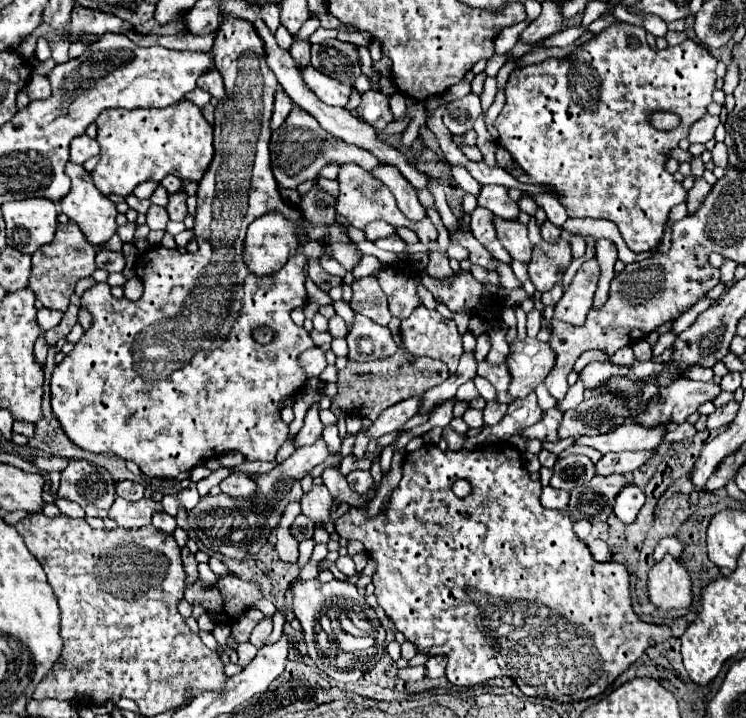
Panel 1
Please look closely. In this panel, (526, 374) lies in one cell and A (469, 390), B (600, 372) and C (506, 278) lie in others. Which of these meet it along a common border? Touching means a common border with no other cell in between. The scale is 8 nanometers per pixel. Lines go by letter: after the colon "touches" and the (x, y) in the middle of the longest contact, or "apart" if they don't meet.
A: apart
B: apart
C: apart

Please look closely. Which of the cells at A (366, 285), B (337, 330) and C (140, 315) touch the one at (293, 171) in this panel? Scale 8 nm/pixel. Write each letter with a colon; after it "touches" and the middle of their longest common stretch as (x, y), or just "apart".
A: apart
B: apart
C: touches (270, 160)

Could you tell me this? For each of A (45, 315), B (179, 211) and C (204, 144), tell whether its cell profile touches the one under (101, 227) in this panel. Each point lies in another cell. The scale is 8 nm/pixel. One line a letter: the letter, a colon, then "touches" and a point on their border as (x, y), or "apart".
A: apart
B: apart
C: touches (97, 187)

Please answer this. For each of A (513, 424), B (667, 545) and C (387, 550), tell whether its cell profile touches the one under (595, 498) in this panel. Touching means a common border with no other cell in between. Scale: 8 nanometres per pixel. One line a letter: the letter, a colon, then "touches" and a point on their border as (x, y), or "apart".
A: apart
B: apart
C: touches (569, 516)

